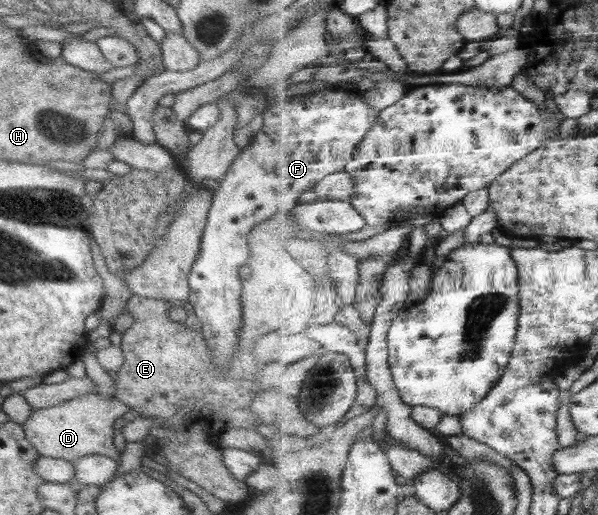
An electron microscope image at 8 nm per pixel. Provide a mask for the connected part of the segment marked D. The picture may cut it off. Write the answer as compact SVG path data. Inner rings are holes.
M92 391L61 404L32 410L21 426L26 439L41 456L67 459L72 463L88 454L101 454L117 460L120 452L113 447L112 426L115 419L125 414L128 409L121 401L101 398Z

